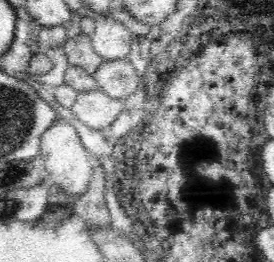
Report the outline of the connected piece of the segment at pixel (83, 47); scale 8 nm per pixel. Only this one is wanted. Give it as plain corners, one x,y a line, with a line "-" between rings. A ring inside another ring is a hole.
85,33
71,35
65,41
63,48
68,56
69,63
84,67
88,75
93,75
97,67
105,61
99,53
95,52
91,35

